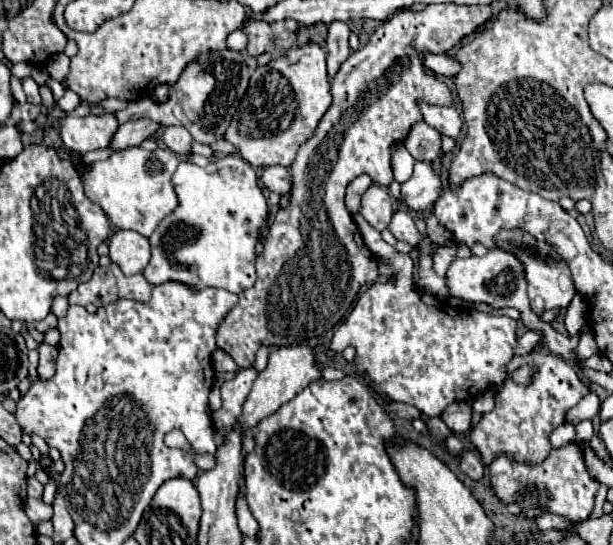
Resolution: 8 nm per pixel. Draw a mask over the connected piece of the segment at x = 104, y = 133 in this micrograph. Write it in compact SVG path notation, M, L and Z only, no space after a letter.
M64 115L60 119L60 139L62 143L78 153L88 153L96 149L104 149L112 135L116 133L118 121L114 115L88 115L88 117L74 117Z

